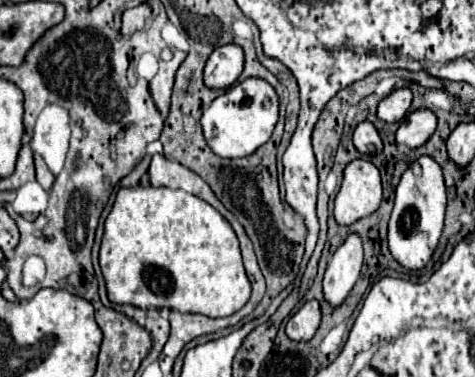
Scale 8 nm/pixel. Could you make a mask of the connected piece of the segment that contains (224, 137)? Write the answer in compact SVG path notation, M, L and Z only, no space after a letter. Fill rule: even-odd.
M249 77L247 81L241 81L231 89L227 89L203 111L201 127L207 145L213 149L215 155L235 159L235 157L247 157L257 147L267 143L267 139L275 129L277 117L279 117L279 99L275 89L259 77ZM265 97L271 99L269 107L263 107Z

